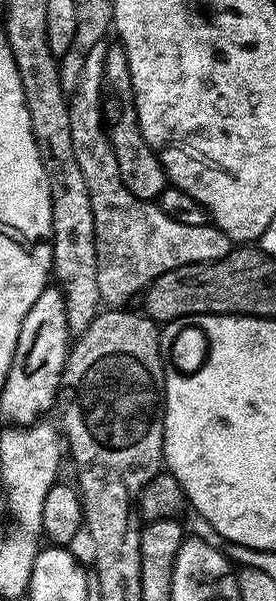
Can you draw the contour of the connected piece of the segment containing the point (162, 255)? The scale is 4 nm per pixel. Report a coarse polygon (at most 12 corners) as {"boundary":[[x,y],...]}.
{"boundary":[[106,43],[69,96],[93,202],[99,299],[123,306],[177,266],[225,258],[210,222],[129,194],[103,129]]}

